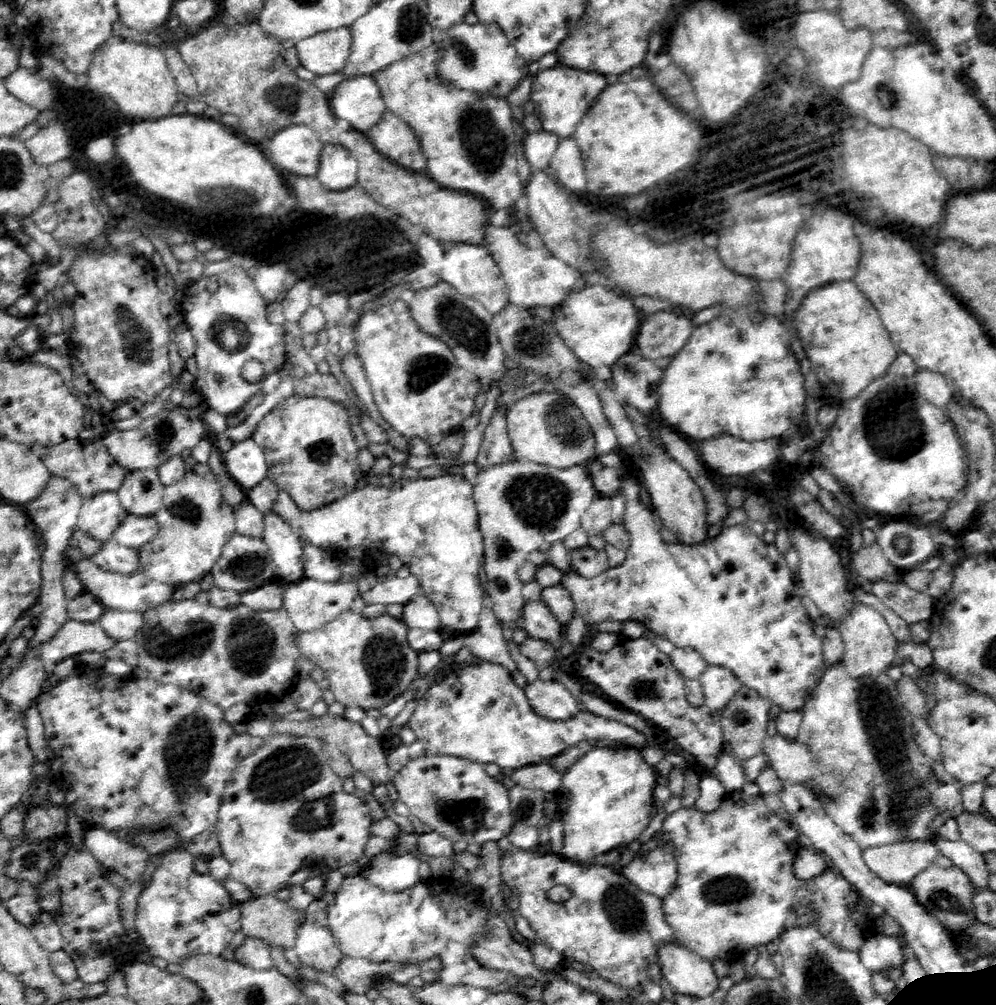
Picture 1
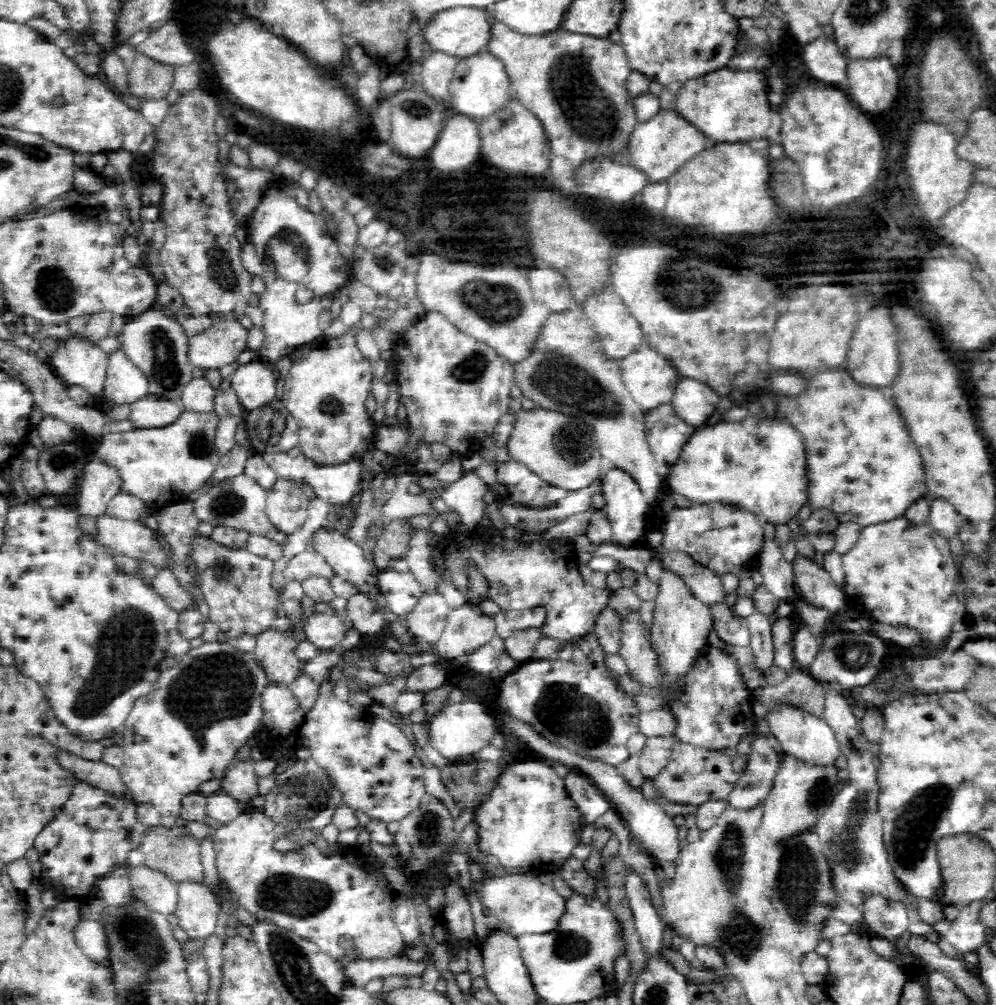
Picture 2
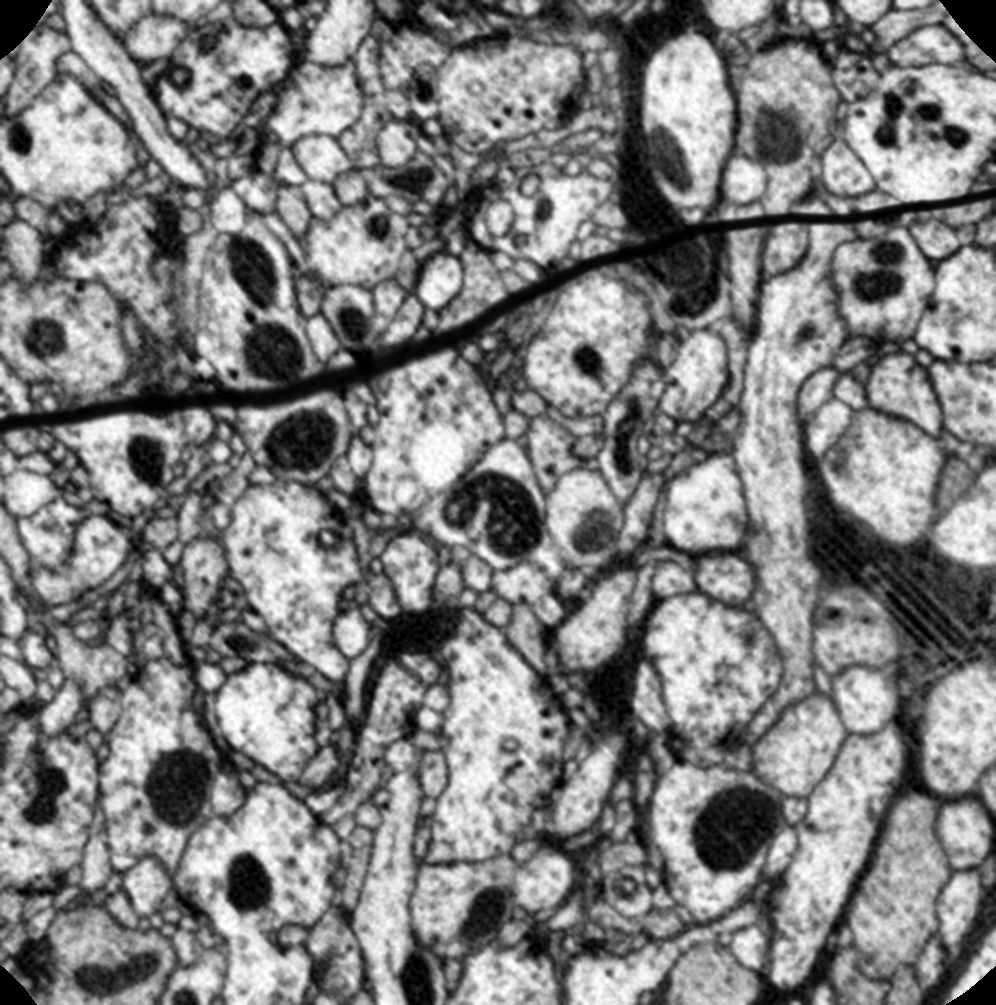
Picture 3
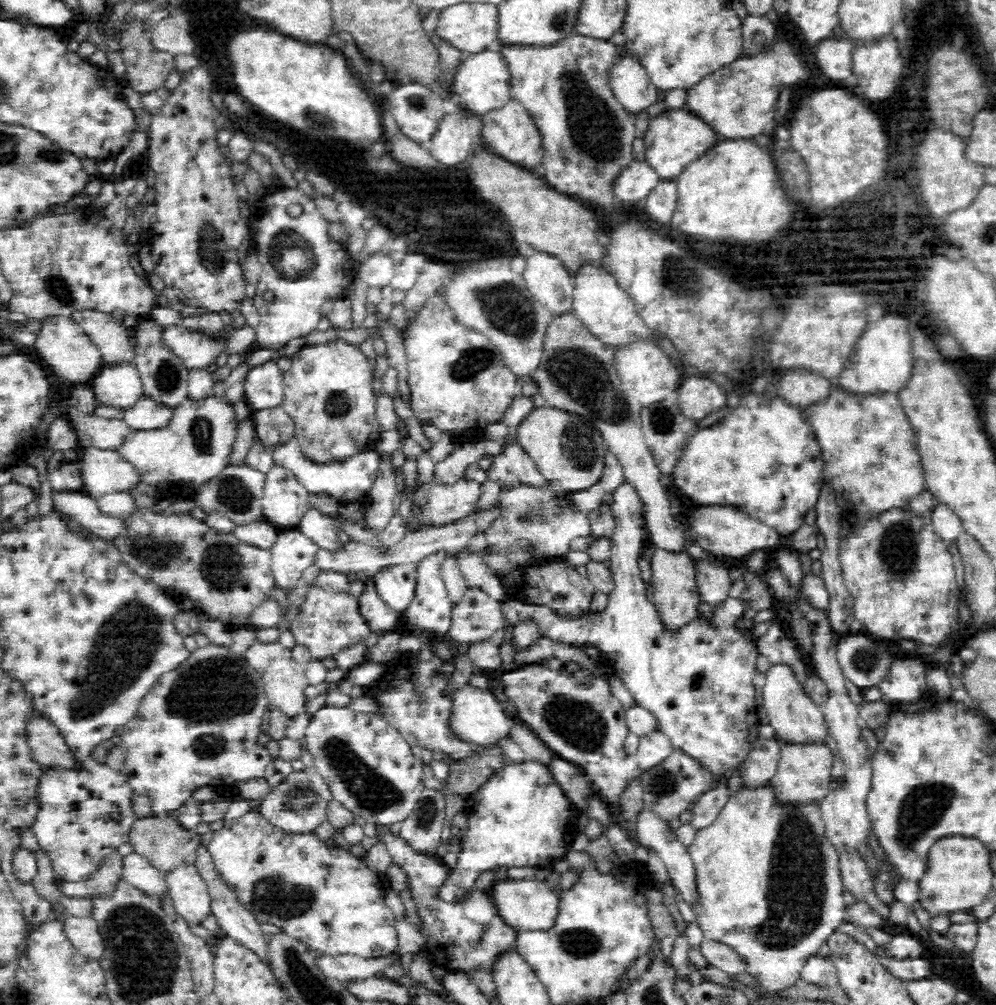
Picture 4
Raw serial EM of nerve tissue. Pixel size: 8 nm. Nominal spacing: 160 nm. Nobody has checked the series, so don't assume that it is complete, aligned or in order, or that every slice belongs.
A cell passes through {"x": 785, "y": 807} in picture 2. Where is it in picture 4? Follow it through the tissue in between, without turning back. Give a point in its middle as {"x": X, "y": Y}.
{"x": 804, "y": 775}

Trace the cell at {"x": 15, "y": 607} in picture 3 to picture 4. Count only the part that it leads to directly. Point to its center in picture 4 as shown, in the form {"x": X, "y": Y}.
{"x": 341, "y": 968}

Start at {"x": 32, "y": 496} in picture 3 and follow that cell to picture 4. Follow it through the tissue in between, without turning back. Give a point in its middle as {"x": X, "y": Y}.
{"x": 190, "y": 894}

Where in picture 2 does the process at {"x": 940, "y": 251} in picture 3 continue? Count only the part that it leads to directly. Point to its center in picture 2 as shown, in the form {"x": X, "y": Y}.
{"x": 599, "y": 16}

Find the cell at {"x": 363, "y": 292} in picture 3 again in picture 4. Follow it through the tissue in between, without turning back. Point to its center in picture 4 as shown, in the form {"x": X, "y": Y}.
{"x": 237, "y": 492}

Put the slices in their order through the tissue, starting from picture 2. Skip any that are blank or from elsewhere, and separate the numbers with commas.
2, 4, 1, 3

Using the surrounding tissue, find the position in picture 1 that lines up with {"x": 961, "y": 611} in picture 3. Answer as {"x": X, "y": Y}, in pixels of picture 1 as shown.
{"x": 796, "y": 128}

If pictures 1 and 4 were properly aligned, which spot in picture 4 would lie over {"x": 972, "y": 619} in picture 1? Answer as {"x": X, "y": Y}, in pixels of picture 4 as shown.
{"x": 913, "y": 760}

